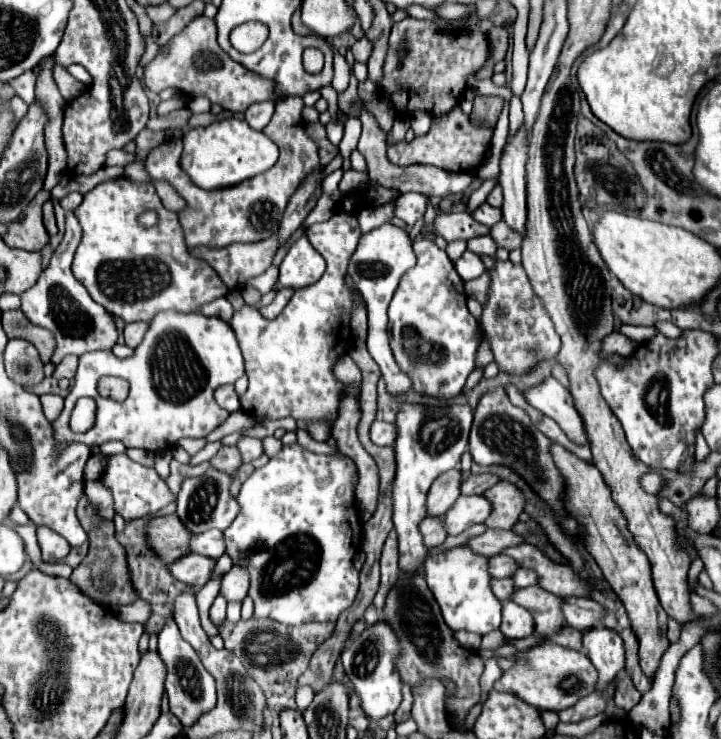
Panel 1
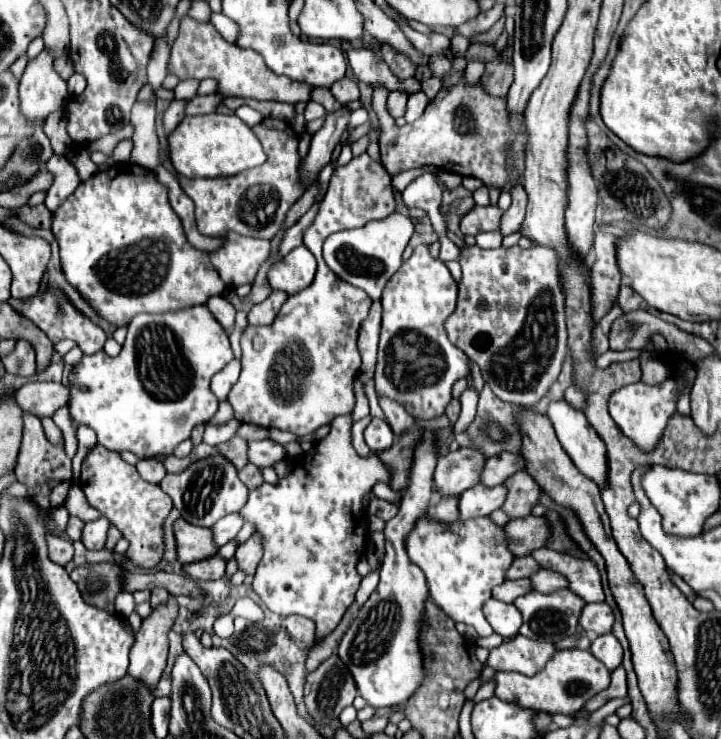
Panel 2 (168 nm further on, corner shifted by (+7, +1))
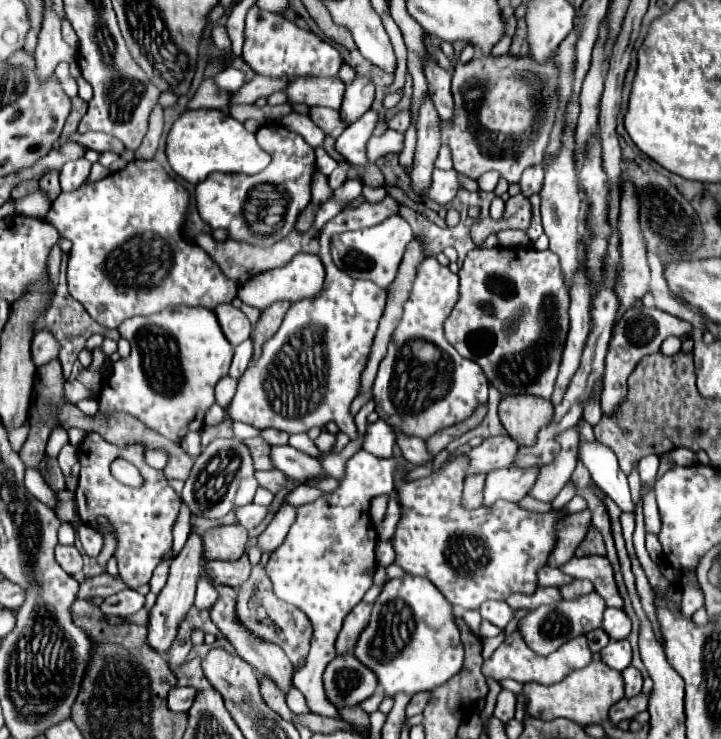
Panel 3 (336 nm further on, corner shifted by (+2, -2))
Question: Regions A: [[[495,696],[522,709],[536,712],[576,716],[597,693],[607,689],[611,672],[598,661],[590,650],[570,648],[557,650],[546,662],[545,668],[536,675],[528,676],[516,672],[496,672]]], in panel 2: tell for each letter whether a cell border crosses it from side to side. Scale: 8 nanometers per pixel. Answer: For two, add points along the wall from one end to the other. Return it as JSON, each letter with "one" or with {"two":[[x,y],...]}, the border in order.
{"A":"one"}

